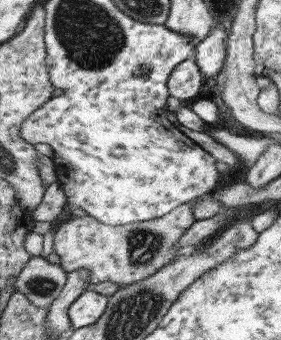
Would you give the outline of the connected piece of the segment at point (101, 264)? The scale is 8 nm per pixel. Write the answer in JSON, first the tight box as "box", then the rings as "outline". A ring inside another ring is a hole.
{"box":[52,203,195,287],"outline":[[[185,203],[163,216],[119,226],[103,224],[87,215],[71,216],[54,226],[52,249],[59,256],[59,266],[66,273],[85,268],[89,272],[91,284],[109,280],[123,287],[142,281],[177,257],[178,253],[177,250],[173,250],[173,243],[195,221],[191,205],[193,204]]]}

